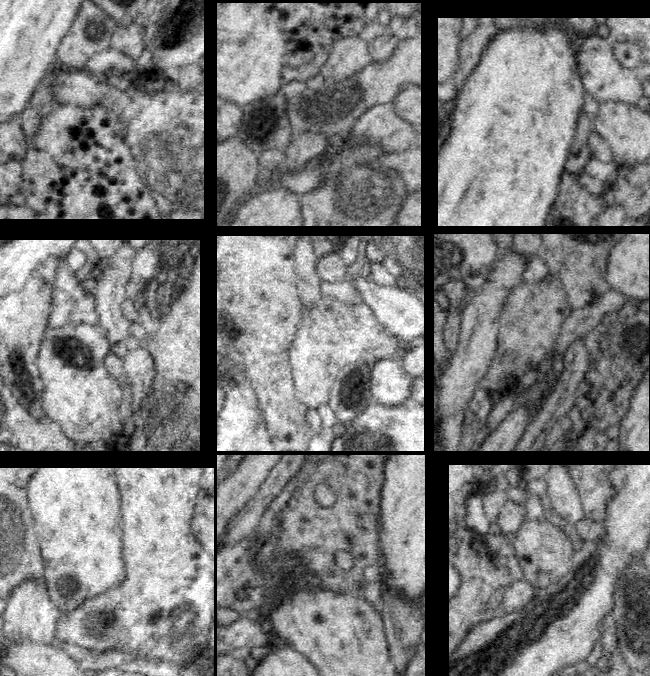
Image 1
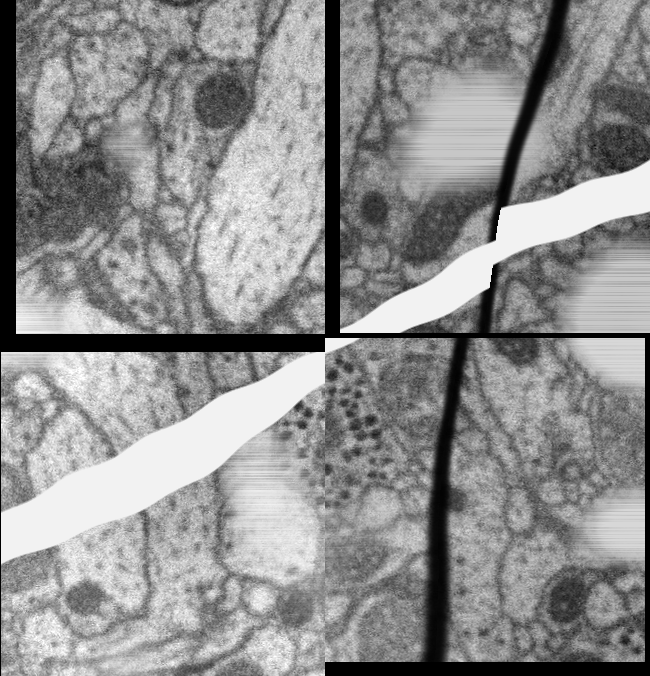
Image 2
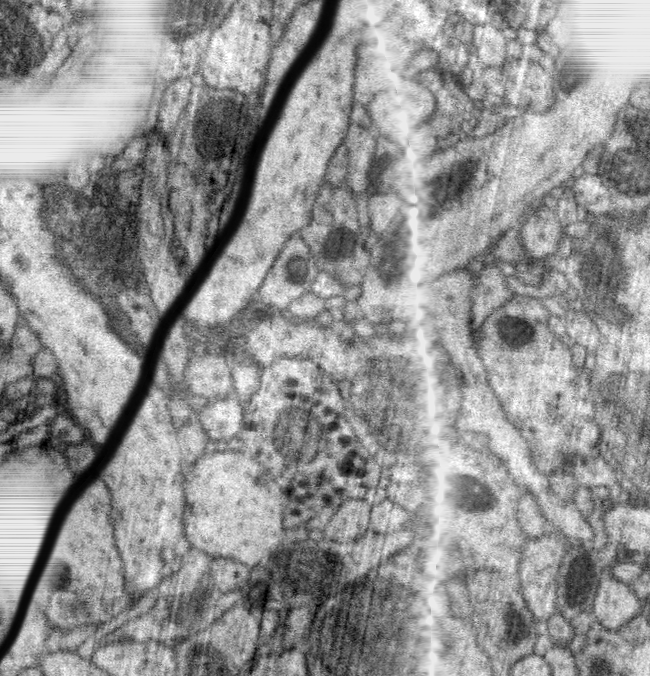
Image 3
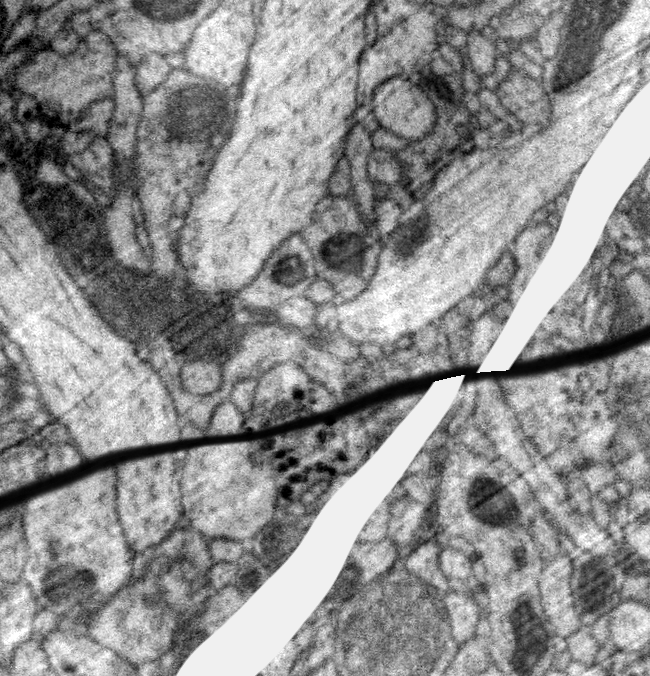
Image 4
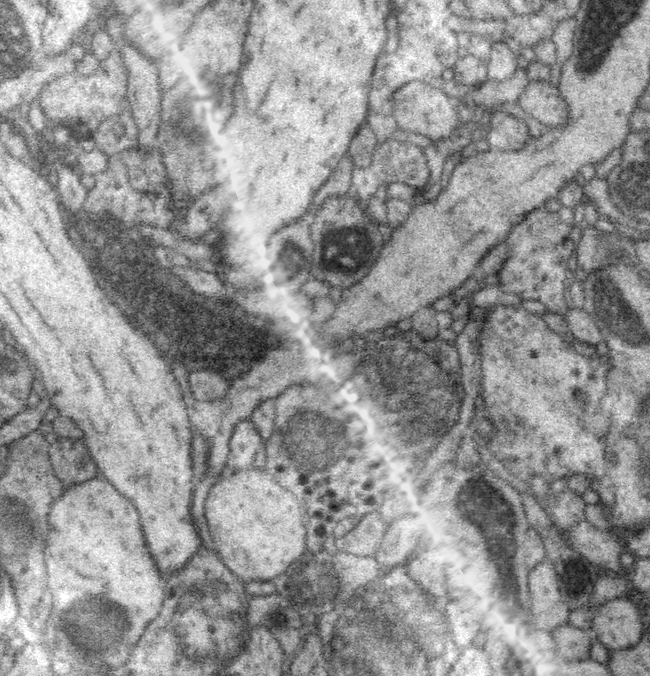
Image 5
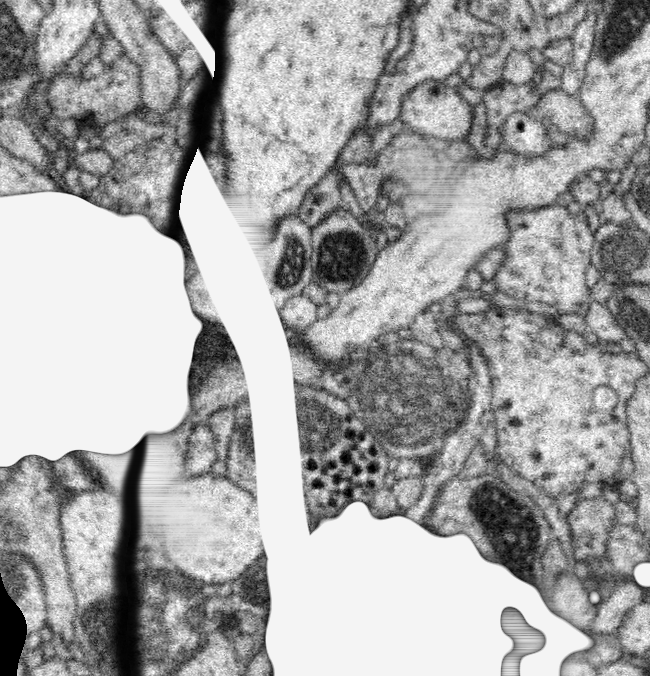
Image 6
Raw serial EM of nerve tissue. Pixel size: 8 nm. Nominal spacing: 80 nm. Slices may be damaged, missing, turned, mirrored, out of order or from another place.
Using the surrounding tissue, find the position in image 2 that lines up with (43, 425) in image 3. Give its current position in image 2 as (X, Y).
(13, 386)

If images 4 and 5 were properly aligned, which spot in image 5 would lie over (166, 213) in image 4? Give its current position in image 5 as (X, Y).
(189, 224)

